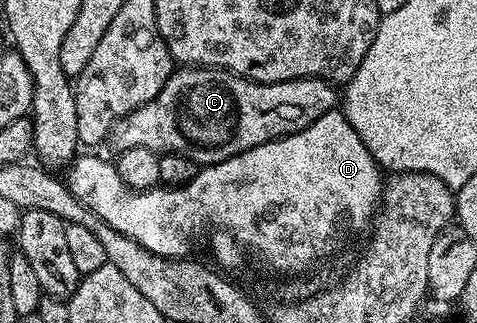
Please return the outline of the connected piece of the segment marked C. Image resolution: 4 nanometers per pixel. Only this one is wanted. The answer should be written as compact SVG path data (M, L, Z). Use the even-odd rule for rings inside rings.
M176 68L166 80L162 92L123 119L118 126L120 138L128 146L146 146L157 152L190 156L197 164L221 162L235 154L246 152L258 144L284 138L305 130L314 120L337 109L338 90L323 78L299 78L289 82L250 82L238 74L215 68Z

